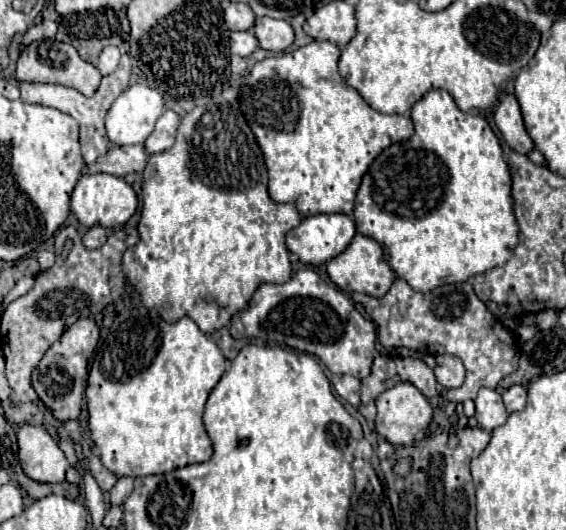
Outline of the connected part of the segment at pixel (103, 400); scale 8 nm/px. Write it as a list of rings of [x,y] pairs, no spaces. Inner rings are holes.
[[[131,299],[131,301],[125,301],[123,307],[119,309],[119,315],[117,315],[117,321],[109,327],[109,329],[103,329],[103,337],[97,345],[97,351],[93,355],[93,361],[91,361],[91,369],[89,369],[89,381],[87,381],[87,391],[85,391],[85,397],[87,397],[87,409],[88,409],[88,425],[91,429],[91,439],[95,441],[99,453],[101,453],[101,461],[103,465],[113,471],[117,477],[125,477],[125,475],[131,475],[131,477],[145,477],[145,475],[153,475],[153,473],[167,473],[167,471],[173,471],[177,467],[183,467],[183,465],[191,465],[191,463],[205,463],[211,459],[213,455],[213,445],[211,445],[211,439],[207,437],[207,431],[203,427],[203,409],[205,409],[205,401],[209,397],[209,393],[213,391],[213,387],[219,383],[219,379],[223,377],[225,373],[225,357],[221,353],[221,349],[215,345],[213,339],[209,339],[205,333],[199,331],[199,327],[195,325],[195,321],[191,321],[189,317],[183,317],[179,319],[177,323],[167,323],[163,321],[155,311],[143,307],[137,299]]]

